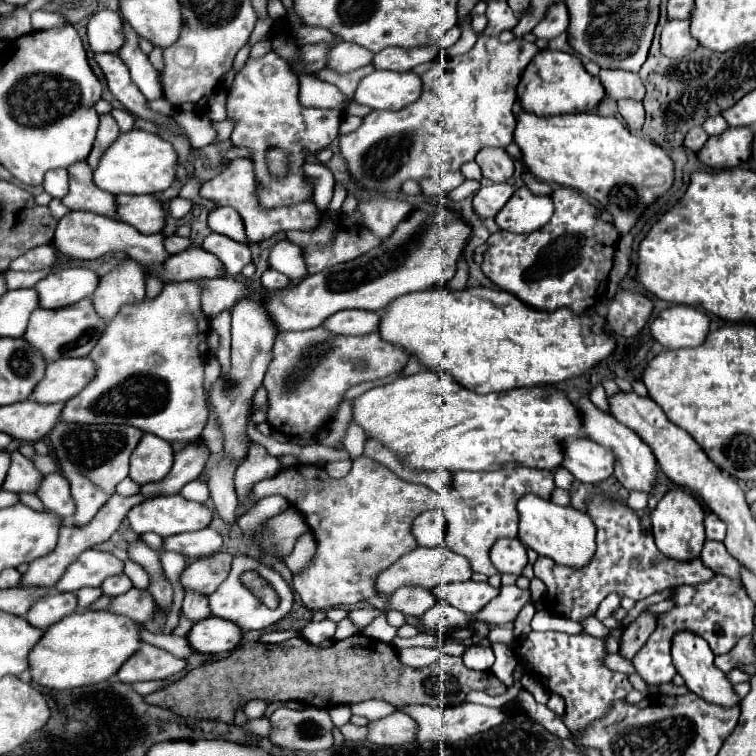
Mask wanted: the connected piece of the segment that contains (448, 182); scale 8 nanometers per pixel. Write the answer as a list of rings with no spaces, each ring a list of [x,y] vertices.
[[[461,172],[445,174],[445,176],[441,178],[441,182],[443,182],[443,190],[445,190],[445,192],[451,192],[451,190],[457,188],[459,184],[463,184],[463,174],[461,174]]]

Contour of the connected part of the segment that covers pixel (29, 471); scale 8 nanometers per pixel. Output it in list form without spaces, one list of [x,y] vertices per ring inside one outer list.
[[[11,452],[11,468],[3,482],[3,490],[35,494],[39,480],[43,480],[43,474],[33,466],[33,462],[27,460],[21,452]]]

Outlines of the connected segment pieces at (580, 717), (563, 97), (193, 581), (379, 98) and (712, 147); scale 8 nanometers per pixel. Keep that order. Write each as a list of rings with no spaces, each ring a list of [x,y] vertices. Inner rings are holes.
[[[532,631],[525,642],[517,642],[515,656],[533,666],[535,676],[549,692],[557,692],[565,698],[565,724],[571,732],[579,732],[591,720],[603,716],[609,702],[625,698],[633,690],[625,674],[611,672],[601,664],[601,656],[605,656],[603,640],[589,634]]]
[[[539,50],[531,64],[523,70],[517,86],[517,98],[525,112],[535,112],[537,116],[559,116],[571,112],[593,110],[605,96],[601,82],[587,74],[581,60],[573,54],[559,50]]]
[[[217,552],[213,556],[199,558],[183,570],[181,584],[183,588],[197,590],[201,594],[213,594],[217,586],[229,576],[231,562],[233,556],[229,552]]]
[[[373,70],[361,80],[355,100],[375,110],[399,110],[419,100],[421,92],[421,78],[413,72]]]
[[[727,128],[723,134],[709,136],[697,158],[711,168],[735,168],[751,154],[753,132],[749,128]]]

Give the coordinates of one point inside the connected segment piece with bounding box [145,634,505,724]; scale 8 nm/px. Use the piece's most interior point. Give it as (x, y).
(356, 669)

